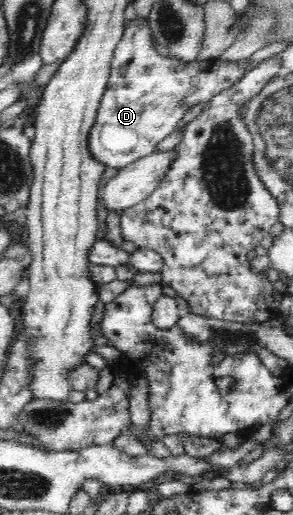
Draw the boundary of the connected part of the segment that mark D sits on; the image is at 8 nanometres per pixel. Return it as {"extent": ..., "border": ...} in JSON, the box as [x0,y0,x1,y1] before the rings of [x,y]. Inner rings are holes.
{"extent":[88,16,252,169],"border":[[[136,16],[125,25],[123,37],[114,50],[107,86],[101,97],[96,123],[88,139],[92,156],[108,167],[120,169],[156,151],[156,145],[173,133],[186,111],[190,111],[196,105],[200,107],[208,105],[215,95],[235,86],[252,69],[250,58],[230,61],[218,56],[212,58],[212,69],[210,69],[210,61],[200,60],[189,64],[190,71],[182,71],[180,62],[174,58],[161,56],[155,49],[154,43],[148,20],[138,19]]]}

